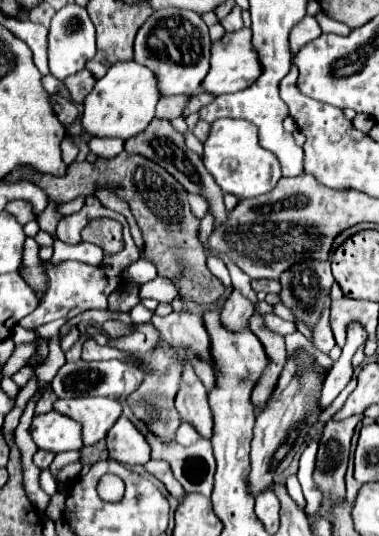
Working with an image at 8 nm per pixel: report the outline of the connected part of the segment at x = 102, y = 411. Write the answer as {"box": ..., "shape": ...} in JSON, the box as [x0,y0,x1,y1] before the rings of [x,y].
{"box":[54,398,122,446],"shape":[[[68,398],[56,400],[54,410],[82,424],[82,442],[92,446],[106,438],[108,430],[114,426],[122,414],[122,406],[114,398]]]}

